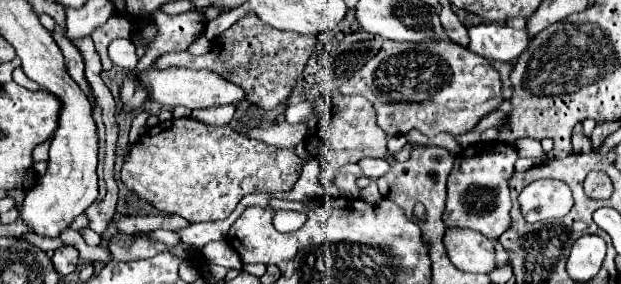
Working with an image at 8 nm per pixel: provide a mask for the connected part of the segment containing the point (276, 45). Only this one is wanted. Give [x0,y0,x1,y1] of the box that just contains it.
[155,18,319,112]

